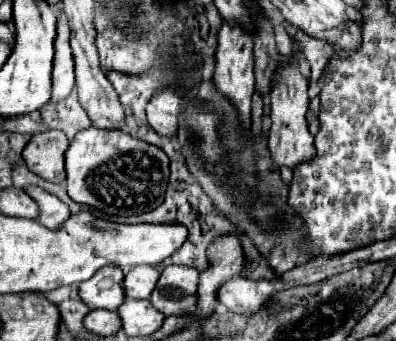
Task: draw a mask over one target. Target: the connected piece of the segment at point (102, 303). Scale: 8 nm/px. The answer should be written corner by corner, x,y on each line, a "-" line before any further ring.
107,265
95,273
95,277
79,285
79,297
89,309
115,311
123,299
123,271
115,265

